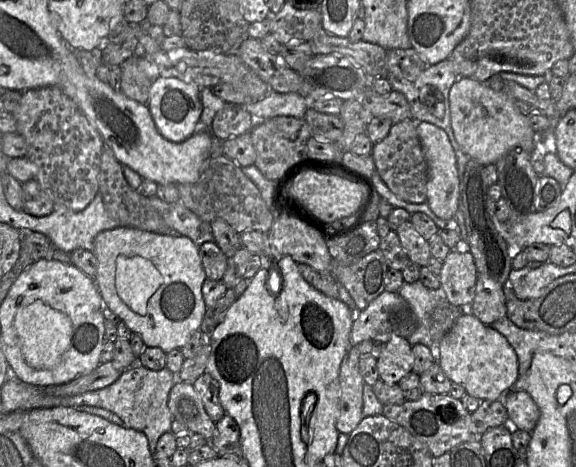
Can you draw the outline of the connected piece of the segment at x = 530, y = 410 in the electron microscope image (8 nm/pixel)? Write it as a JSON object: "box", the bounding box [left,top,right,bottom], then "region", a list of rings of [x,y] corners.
{"box":[503,390,540,432],"region":[[[524,390],[510,391],[503,396],[508,418],[523,431],[532,432],[540,418],[540,410]]]}

